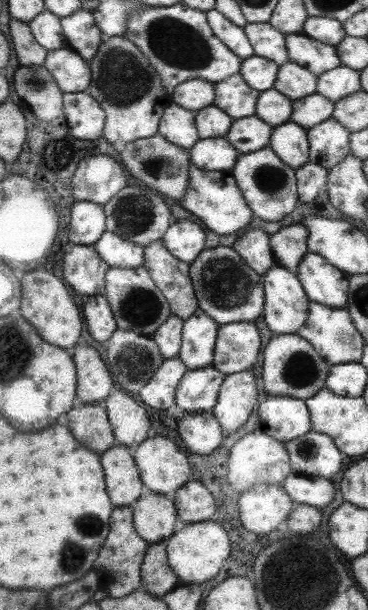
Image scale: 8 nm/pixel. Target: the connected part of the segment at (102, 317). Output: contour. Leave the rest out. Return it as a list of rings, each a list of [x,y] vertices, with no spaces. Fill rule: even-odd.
[[[100,295],[88,296],[84,302],[84,320],[90,336],[96,342],[104,342],[117,329],[109,305]]]

